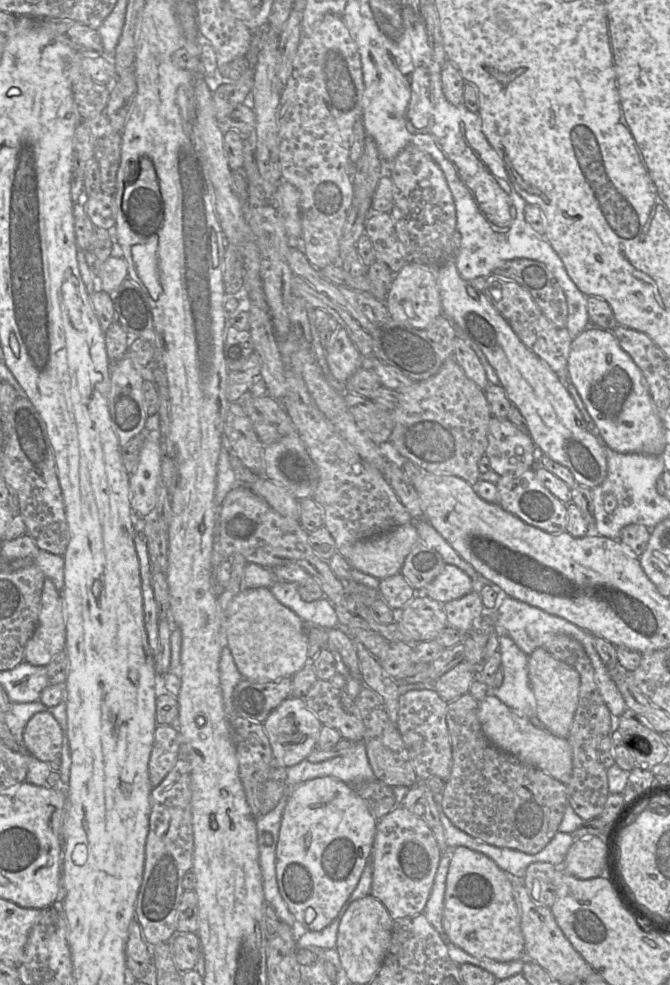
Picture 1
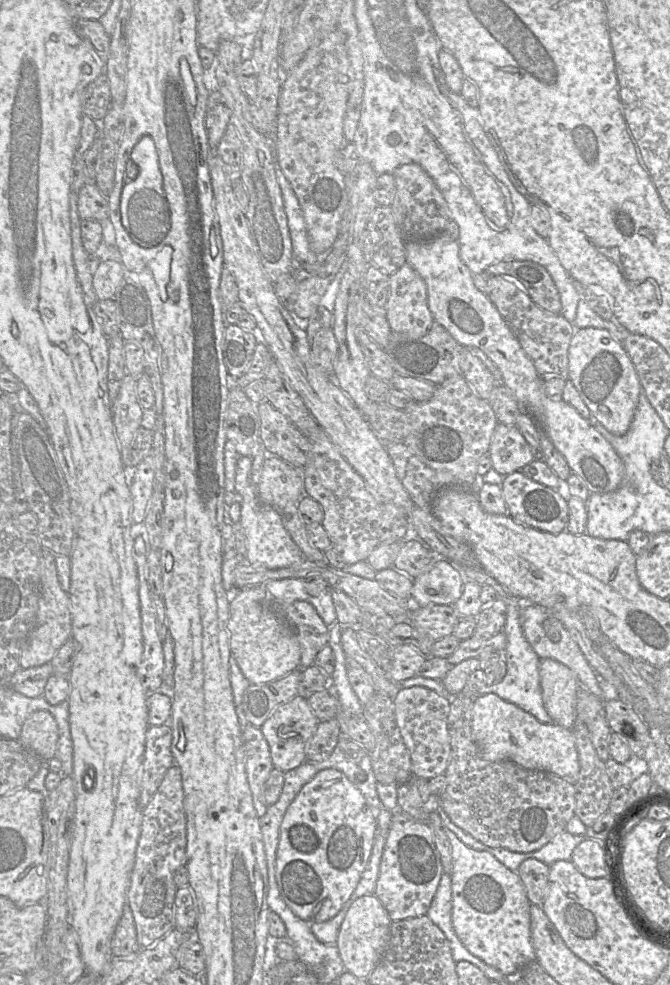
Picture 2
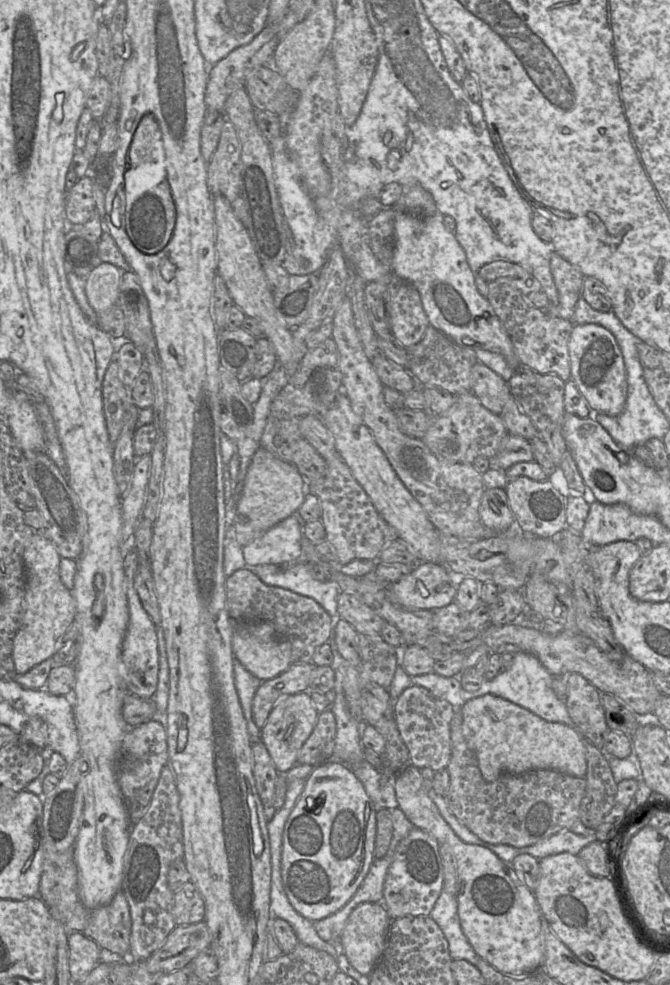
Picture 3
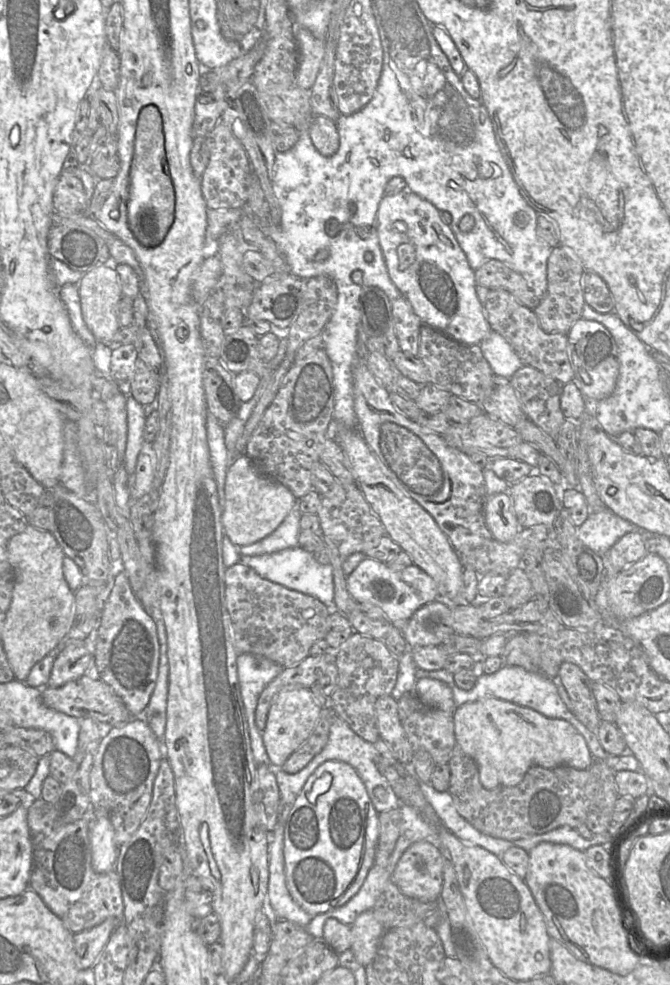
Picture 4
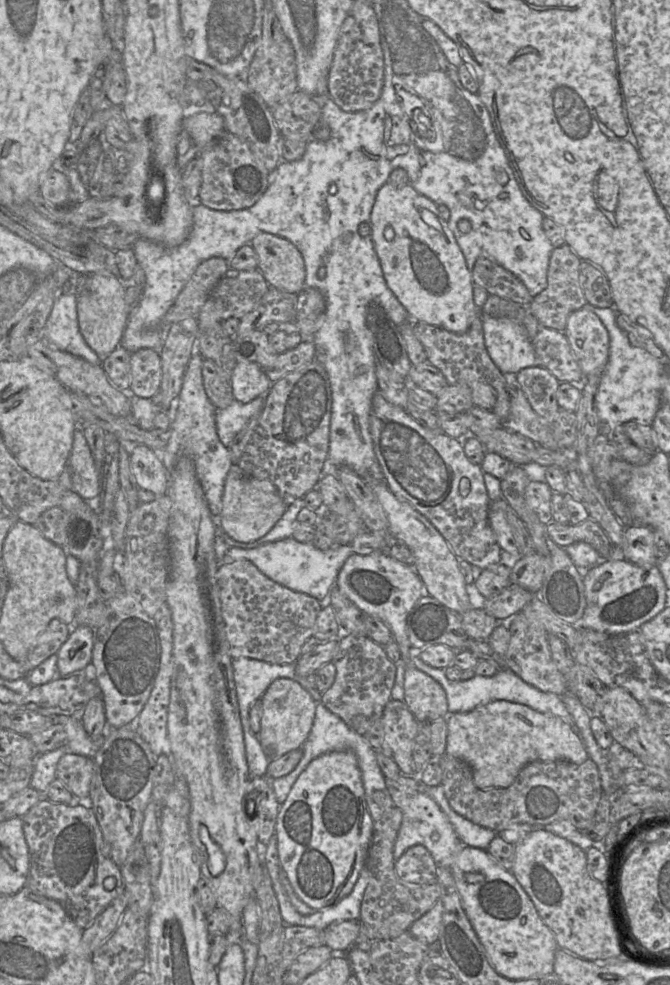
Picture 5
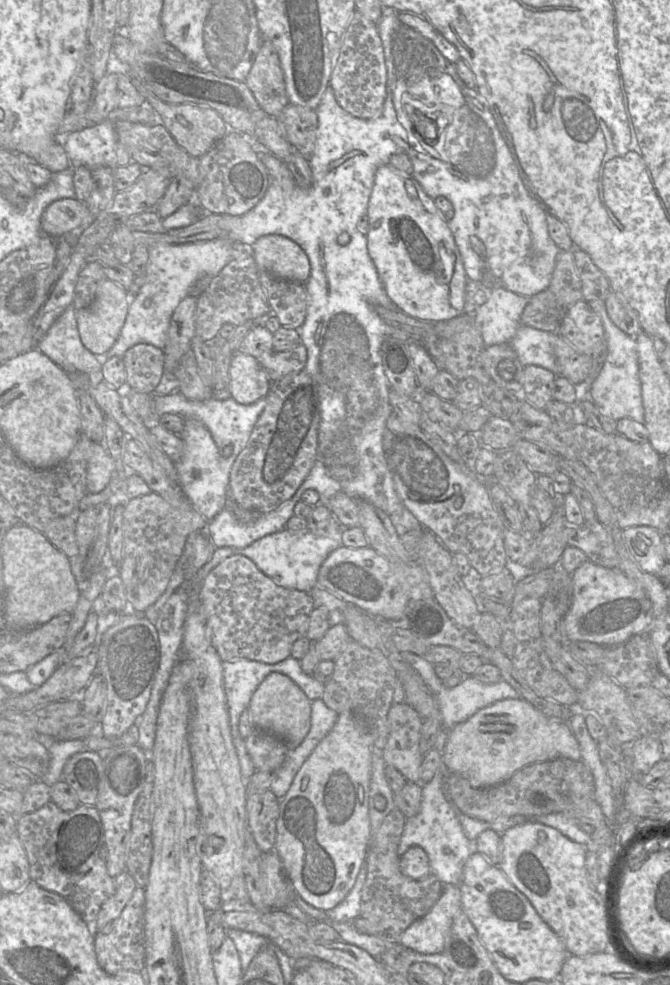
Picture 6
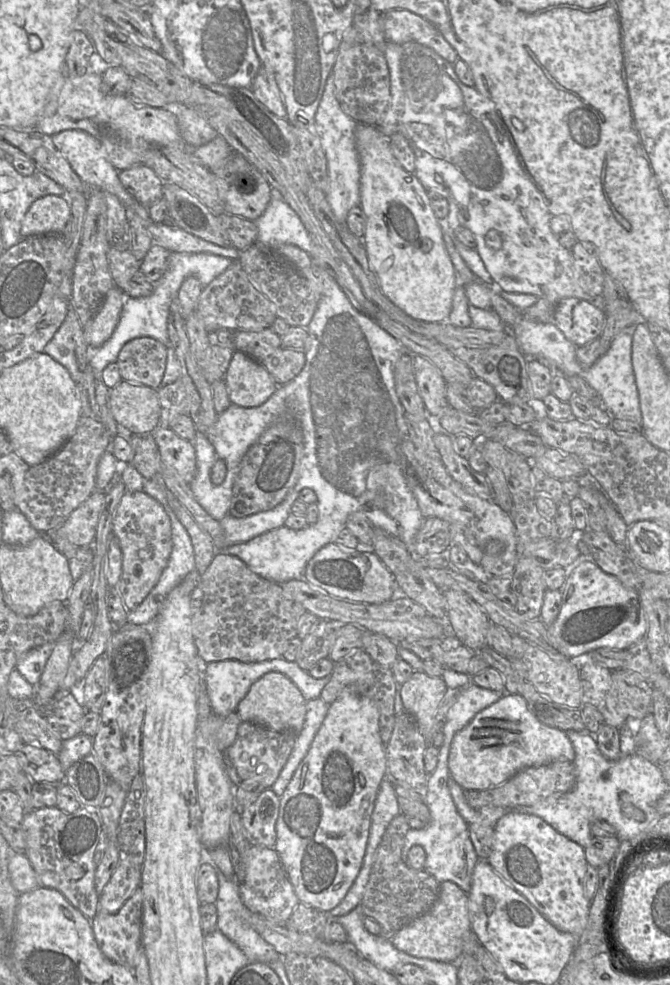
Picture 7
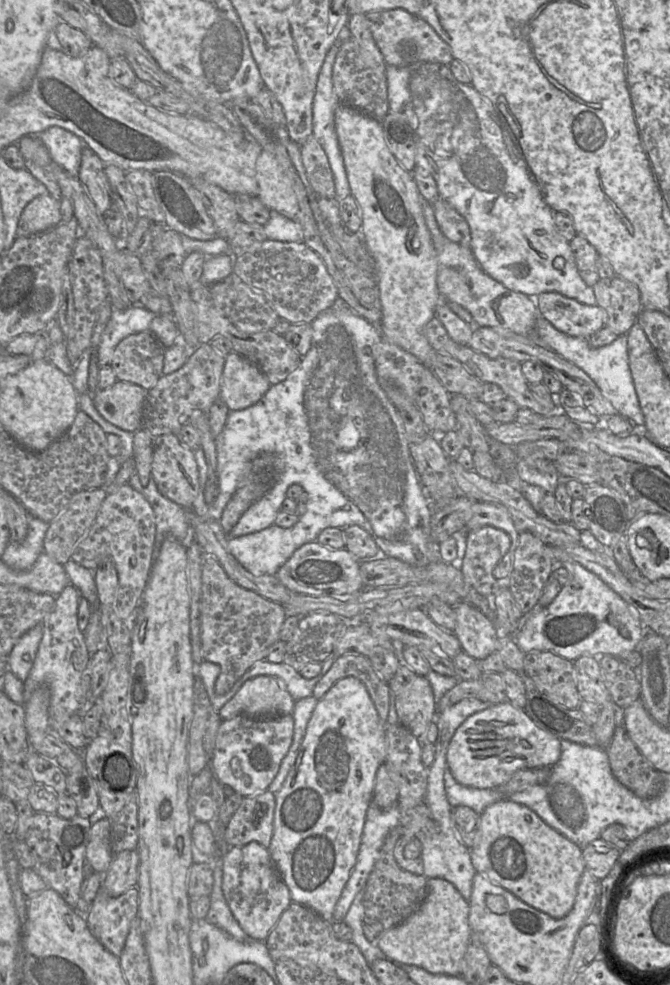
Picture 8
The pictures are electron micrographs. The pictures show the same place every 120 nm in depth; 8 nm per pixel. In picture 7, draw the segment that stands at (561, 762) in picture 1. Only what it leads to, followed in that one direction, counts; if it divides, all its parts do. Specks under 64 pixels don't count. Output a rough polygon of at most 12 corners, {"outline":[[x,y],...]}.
{"outline":[[517,693],[455,734],[448,769],[464,790],[574,759],[566,732]]}

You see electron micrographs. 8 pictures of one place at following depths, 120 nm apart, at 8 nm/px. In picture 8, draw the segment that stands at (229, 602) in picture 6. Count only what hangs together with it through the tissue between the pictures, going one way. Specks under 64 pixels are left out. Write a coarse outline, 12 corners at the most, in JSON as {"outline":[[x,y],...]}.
{"outline":[[204,552],[201,652],[224,695],[280,640],[282,604]]}

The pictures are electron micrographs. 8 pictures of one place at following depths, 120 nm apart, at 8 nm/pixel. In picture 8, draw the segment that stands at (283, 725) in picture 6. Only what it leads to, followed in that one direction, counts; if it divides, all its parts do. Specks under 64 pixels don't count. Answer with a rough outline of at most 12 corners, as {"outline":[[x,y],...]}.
{"outline":[[259,675],[219,711],[266,718],[293,713],[285,683]]}

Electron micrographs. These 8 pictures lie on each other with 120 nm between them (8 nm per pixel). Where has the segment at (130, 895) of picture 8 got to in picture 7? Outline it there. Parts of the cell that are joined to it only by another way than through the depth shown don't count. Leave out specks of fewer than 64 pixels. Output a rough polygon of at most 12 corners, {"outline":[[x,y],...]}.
{"outline":[[142,890],[91,919],[103,955],[128,968],[142,947]]}

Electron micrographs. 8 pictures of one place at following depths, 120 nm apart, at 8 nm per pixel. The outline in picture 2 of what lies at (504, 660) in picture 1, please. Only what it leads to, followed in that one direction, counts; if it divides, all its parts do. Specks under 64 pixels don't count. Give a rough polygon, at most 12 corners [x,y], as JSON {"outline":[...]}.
{"outline":[[506,600],[503,632],[506,675],[484,686],[477,697],[493,693],[553,723],[540,685],[541,659],[524,636],[523,601]]}

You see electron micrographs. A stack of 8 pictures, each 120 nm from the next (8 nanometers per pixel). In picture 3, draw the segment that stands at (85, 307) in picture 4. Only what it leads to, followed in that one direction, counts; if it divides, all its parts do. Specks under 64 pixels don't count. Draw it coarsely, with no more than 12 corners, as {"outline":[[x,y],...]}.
{"outline":[[102,262],[86,278],[100,314],[117,304],[122,272]]}

